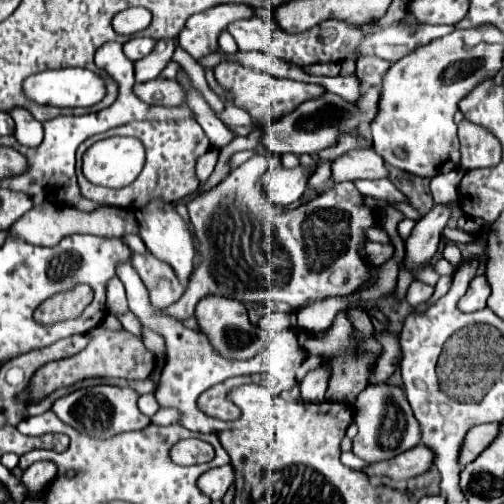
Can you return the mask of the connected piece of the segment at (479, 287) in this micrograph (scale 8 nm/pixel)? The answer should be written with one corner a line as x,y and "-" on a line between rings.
478,275
472,283
470,283
470,289
466,293
466,297
462,297
462,301
458,303
458,307
462,307
464,313
470,313
470,311
478,311
478,309
484,309
486,307
486,301
490,297
490,285
486,281
486,275

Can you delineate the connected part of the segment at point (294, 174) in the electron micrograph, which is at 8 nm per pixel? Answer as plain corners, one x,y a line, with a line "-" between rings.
282,163
278,167
270,167
264,177
262,177
262,185
268,191
272,203
288,207
292,203
296,203
308,185
310,175
316,171
318,165
310,167
294,167
294,169
286,169

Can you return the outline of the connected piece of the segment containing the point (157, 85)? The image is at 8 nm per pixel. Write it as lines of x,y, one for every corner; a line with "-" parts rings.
152,79
146,83
136,83
134,93
148,105
162,105
162,107
180,107
186,99
186,91
178,81
172,79

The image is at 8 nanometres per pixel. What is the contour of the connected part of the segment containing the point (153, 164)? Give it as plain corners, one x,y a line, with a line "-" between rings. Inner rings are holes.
182,119
182,121
138,121
138,123
128,123
128,125
122,125
122,127
116,127
116,129
110,129
102,135
94,135
90,139
86,139
78,151
76,151
76,175
78,175
78,185
80,185
80,191
84,197
88,199
94,199
98,203
108,203
108,205
114,205
114,207
122,207
122,209
128,209
128,207
144,207
150,199
154,197
162,197
164,201
178,201
182,199
184,195
188,195
190,191
196,191
198,189
198,177
194,173
194,165
196,165
196,159
200,155
204,155
206,151
210,149
210,141
206,141
204,133
202,133
202,127
198,123
194,123
192,119
-
112,135
126,135
126,137
136,137
142,141
144,149
146,149
146,163
144,163
144,169
142,173
136,177
134,183
121,188
110,189
99,185
92,185
90,181
86,181
86,177
82,175
82,155
84,151
94,145
98,139
104,139
104,137
112,137

